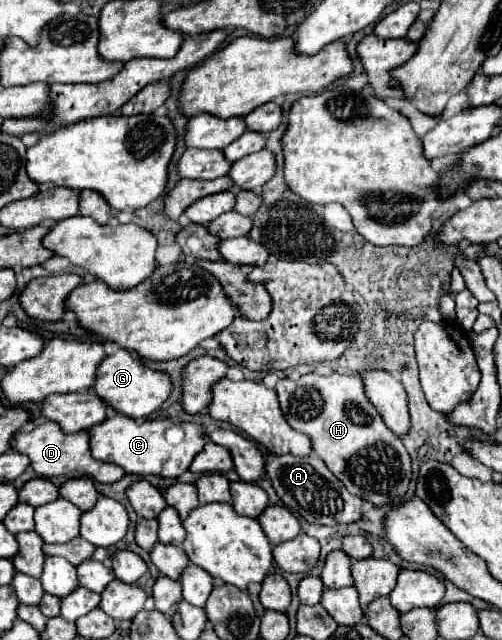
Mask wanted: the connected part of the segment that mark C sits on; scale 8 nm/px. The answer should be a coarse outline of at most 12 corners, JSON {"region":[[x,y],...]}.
{"region":[[114,414],[92,456],[178,478],[208,440],[200,424]]}

